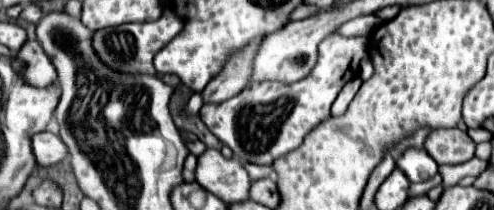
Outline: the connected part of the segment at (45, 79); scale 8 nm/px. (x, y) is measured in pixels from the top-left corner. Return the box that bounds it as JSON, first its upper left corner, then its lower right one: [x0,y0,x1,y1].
[17,42,57,88]

